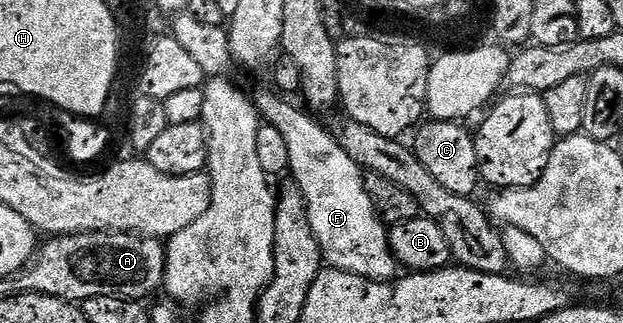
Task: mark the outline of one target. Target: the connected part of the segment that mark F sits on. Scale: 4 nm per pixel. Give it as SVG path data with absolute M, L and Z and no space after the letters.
M277 89L262 90L253 95L254 104L258 108L261 121L275 126L284 136L284 142L288 144L288 160L290 161L289 173L294 174L293 182L301 191L306 200L306 211L312 224L312 230L318 243L322 245L322 256L327 267L352 272L356 276L371 278L373 282L393 282L399 277L400 267L390 250L390 235L387 223L375 210L372 200L366 191L366 180L361 166L336 144L336 140L330 134L325 125L321 126L314 117L305 109L297 110L292 101L287 100Z

